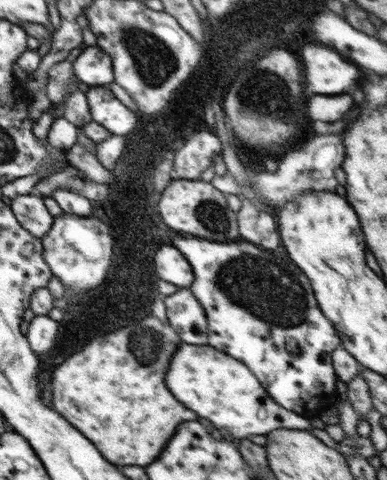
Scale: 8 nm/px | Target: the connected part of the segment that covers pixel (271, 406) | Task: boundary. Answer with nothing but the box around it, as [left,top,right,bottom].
[166,344,313,436]

